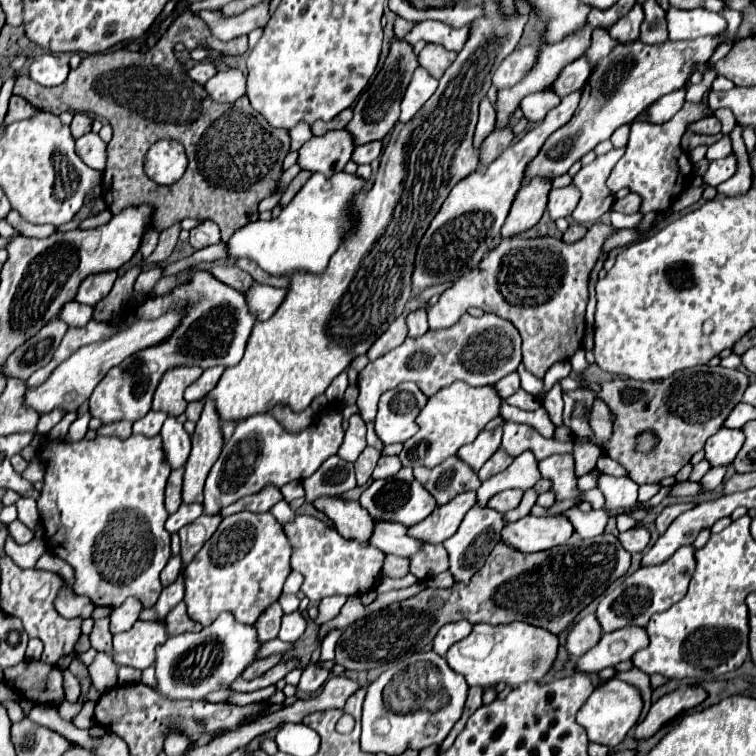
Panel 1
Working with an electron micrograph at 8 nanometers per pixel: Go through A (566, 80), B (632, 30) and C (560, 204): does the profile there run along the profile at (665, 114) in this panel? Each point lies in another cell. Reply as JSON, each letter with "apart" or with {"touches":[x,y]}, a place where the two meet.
{"A":"apart","B":"apart","C":"apart"}

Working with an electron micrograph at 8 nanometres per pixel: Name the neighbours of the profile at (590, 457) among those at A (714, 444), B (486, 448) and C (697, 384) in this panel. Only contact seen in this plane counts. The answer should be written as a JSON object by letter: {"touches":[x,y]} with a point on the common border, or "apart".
{"A":"apart","B":"apart","C":{"touches":[591,443]}}

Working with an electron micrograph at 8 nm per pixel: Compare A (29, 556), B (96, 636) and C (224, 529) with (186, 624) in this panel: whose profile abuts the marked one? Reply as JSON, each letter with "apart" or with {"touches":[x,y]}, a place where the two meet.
{"A":"apart","B":"apart","C":{"touches":[190,617]}}

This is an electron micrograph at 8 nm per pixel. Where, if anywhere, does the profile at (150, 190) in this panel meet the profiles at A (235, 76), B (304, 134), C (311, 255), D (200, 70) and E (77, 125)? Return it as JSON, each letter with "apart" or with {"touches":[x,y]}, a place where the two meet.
{"A":{"touches":[218,101]},"B":{"touches":[289,140]},"C":{"touches":[239,229]},"D":{"touches":[193,79]},"E":{"touches":[85,111]}}

